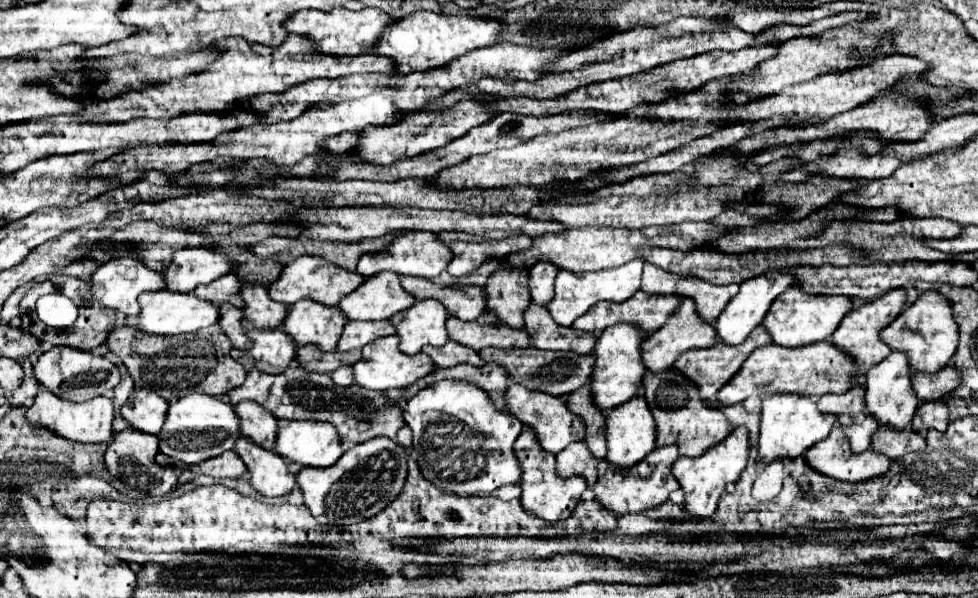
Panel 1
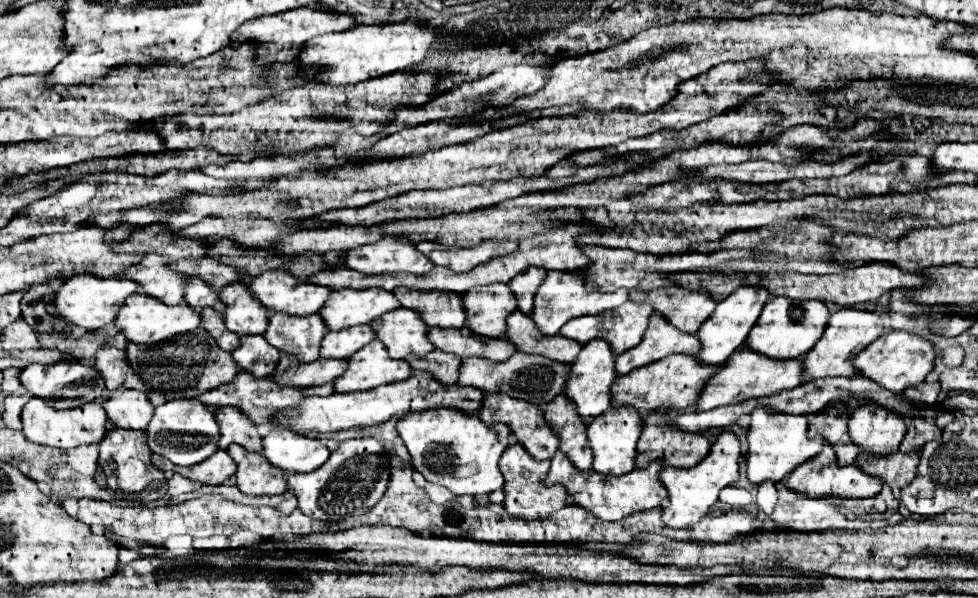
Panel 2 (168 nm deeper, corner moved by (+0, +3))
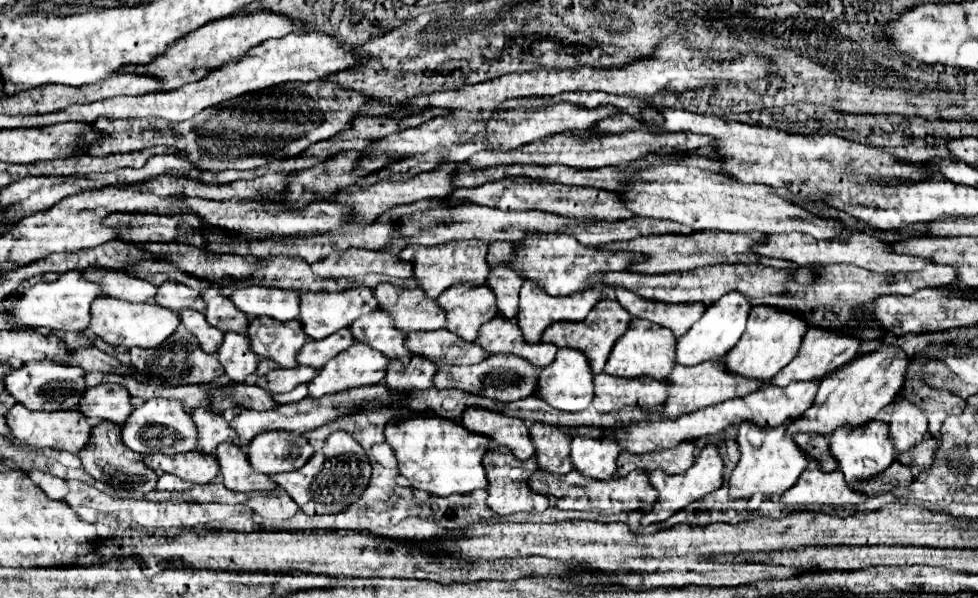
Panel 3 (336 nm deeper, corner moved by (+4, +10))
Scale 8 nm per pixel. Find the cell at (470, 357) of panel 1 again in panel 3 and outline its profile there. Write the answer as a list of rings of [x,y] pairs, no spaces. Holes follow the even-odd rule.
[[[412,357],[408,365],[402,365],[400,361],[390,361],[388,373],[384,377],[384,385],[390,389],[400,391],[412,391],[412,389],[428,389],[432,387],[432,377],[436,373],[436,365],[424,357]]]

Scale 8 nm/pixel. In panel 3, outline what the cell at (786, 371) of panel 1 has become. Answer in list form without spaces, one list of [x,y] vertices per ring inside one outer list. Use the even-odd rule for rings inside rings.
[[[708,361],[704,365],[694,365],[694,367],[674,365],[666,381],[668,381],[668,401],[664,403],[664,409],[660,413],[666,419],[678,419],[692,411],[700,411],[700,409],[706,409],[710,405],[716,405],[716,403],[722,403],[734,397],[744,397],[762,385],[760,381],[750,381],[750,379],[726,373],[722,361]]]

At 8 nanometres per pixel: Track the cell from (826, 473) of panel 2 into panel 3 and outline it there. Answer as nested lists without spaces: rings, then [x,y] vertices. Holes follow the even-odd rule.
[[[810,461],[800,475],[800,481],[788,489],[782,497],[780,503],[784,505],[828,505],[832,509],[842,507],[842,505],[858,505],[864,503],[868,497],[864,493],[852,491],[844,475],[840,471],[824,473],[818,465],[818,461]]]

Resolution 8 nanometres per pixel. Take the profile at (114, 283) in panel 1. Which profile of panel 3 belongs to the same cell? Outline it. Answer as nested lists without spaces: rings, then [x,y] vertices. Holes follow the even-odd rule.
[[[68,271],[60,275],[54,283],[38,283],[34,287],[22,289],[12,309],[6,309],[8,323],[12,327],[24,327],[24,329],[52,329],[52,331],[82,331],[90,323],[90,303],[100,295],[100,285],[90,283],[82,277],[80,271]]]

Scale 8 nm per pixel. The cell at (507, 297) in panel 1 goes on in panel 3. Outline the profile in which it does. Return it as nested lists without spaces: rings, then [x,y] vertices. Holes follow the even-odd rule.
[[[454,285],[446,289],[436,303],[448,313],[446,329],[468,343],[478,337],[480,325],[498,315],[496,297],[486,285]]]

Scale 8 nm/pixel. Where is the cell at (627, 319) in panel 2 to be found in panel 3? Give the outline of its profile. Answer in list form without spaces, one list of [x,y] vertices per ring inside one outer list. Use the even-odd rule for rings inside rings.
[[[600,301],[592,313],[586,317],[586,321],[580,321],[580,323],[554,323],[550,325],[542,337],[540,337],[540,343],[554,343],[556,347],[570,347],[570,349],[578,349],[582,351],[586,357],[588,357],[588,363],[592,365],[592,375],[598,375],[602,371],[602,367],[606,365],[608,361],[608,355],[616,343],[616,339],[620,335],[624,335],[624,331],[628,329],[628,321],[630,321],[630,315],[628,311],[624,311],[620,307],[618,301]]]

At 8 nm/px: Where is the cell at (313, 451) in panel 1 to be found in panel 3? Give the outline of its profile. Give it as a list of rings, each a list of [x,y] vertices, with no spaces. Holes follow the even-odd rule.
[[[288,431],[260,433],[250,441],[246,451],[254,471],[264,475],[300,469],[312,457],[312,453],[314,449],[302,435]]]

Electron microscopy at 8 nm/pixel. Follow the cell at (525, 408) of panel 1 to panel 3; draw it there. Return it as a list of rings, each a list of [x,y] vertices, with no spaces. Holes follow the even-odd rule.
[[[472,407],[464,411],[460,423],[470,433],[486,435],[500,447],[508,447],[520,461],[526,461],[534,455],[534,447],[528,437],[528,425],[522,419],[512,419],[500,413]]]

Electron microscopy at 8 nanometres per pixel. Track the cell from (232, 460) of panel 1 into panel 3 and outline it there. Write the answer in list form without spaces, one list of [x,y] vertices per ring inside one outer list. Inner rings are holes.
[[[182,453],[176,457],[164,457],[164,455],[146,455],[144,463],[160,473],[176,475],[190,483],[212,483],[218,475],[216,457],[202,455],[202,453]]]

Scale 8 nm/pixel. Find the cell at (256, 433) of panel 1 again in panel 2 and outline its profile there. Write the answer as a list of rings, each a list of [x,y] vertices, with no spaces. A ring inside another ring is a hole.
[[[224,406],[216,410],[216,418],[220,424],[220,440],[218,448],[228,448],[230,444],[240,444],[250,452],[262,452],[262,436],[258,434],[256,424],[244,416],[238,408]]]

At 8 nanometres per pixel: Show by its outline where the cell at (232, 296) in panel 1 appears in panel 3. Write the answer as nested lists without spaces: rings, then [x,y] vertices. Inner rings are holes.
[[[168,281],[168,283],[160,285],[154,301],[160,307],[172,309],[174,313],[178,313],[180,309],[194,309],[194,311],[204,311],[206,309],[198,291],[194,291],[194,289],[190,289],[182,283],[176,283],[176,281]]]

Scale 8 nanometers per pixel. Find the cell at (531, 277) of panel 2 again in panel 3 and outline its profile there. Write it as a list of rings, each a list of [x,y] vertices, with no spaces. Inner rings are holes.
[[[496,265],[492,267],[486,285],[492,289],[492,293],[496,293],[496,307],[498,307],[498,315],[504,319],[514,319],[516,317],[516,309],[518,309],[518,291],[522,285],[522,277],[518,277],[516,273],[508,273],[504,265]]]

